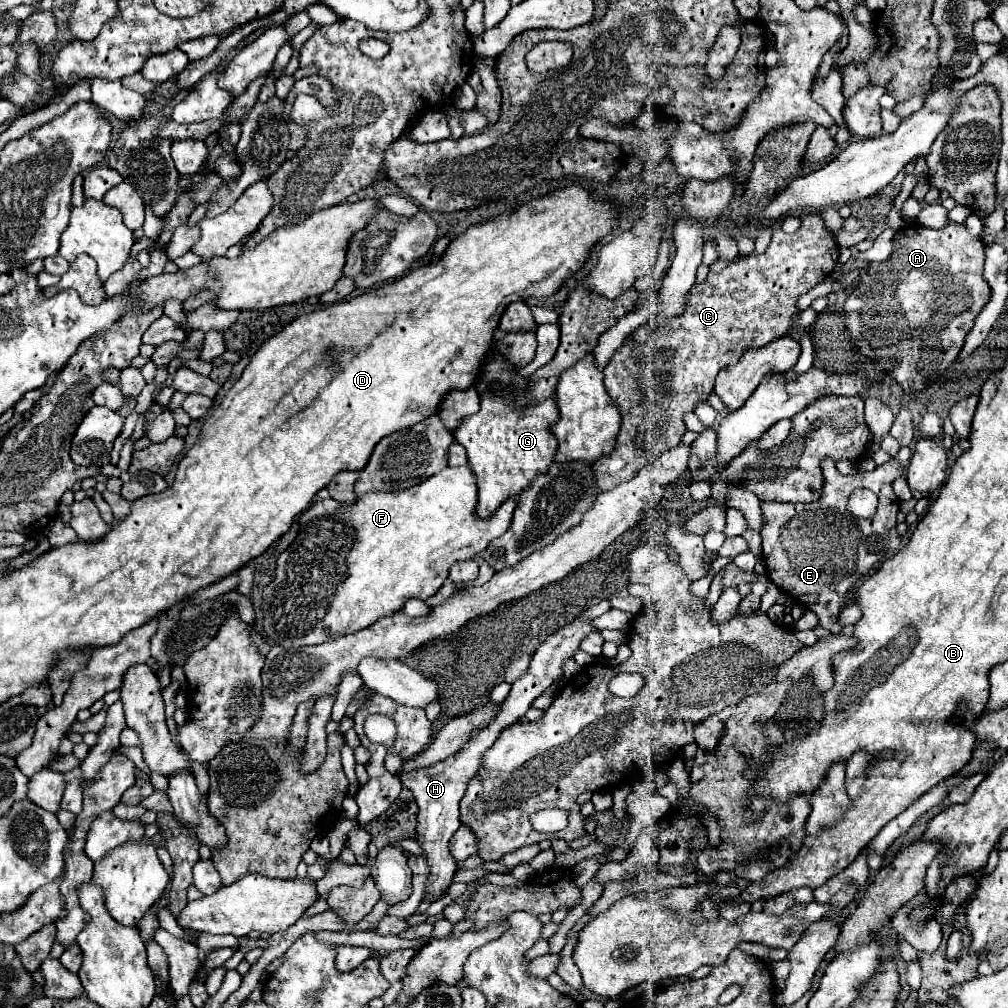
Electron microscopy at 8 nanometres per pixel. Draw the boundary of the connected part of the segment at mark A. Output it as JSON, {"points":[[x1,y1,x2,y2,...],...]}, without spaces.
{"points":[[919,223,903,225,893,239,893,253,889,255,889,259,883,263,869,263,869,267,861,273,853,293,845,299,841,313,821,311,813,325,809,325,807,329,793,329,791,337,799,339,801,335,809,335,815,347,815,365,823,367,827,373,851,373,855,367,865,365,873,359,898,359,889,373,897,383,891,377,887,377,861,391,859,397,875,397,883,401,895,415,901,409,907,409,913,415,913,421,917,423,921,417,921,399,917,397,917,393,905,391,921,391,957,359,979,309,983,309,989,297,989,285,987,281,983,281,983,261,983,241,971,235,964,224,949,223,943,231,927,229]]}

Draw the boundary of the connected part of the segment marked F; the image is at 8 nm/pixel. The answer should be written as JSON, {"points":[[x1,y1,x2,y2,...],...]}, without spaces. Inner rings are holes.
{"points":[[469,465,447,467,441,473,435,473,427,481,421,481,419,485,409,487,409,489,391,491,391,493,363,493,363,495,357,497,357,501,353,505,339,503,339,501,335,501,331,497,315,501,313,505,309,505,301,513,299,533,297,533,295,541,279,555,279,559,277,559,277,577,265,587,265,593,263,593,263,631,265,631,265,635,269,639,273,639,275,643,279,643,279,645,289,645,289,643,299,643,301,647,303,645,319,645,319,643,325,643,325,641,331,641,331,639,361,631,363,627,373,625,379,617,401,611,401,607,403,607,403,603,407,599,427,599,427,597,435,595,437,589,443,585,443,581,449,577,449,567,453,563,479,557,483,553,483,549,489,545,491,539,501,537,509,529,515,507,517,507,517,497,507,497,493,517,485,517,485,519,477,517,477,513,475,513,475,509,477,509,477,479,475,479,473,471,469,469]]}

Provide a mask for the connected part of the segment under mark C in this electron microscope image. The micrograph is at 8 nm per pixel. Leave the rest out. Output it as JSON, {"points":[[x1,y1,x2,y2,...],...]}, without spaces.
{"points":[[803,211,801,227,793,235,775,231,765,253,739,255,733,261,717,259,709,269,709,277,703,283,695,283,689,291,685,311,681,315,659,321,651,331,647,331,647,325,637,327,603,369,605,387,619,405,623,423,617,435,615,449,595,461,595,479,599,491,607,491,623,481,633,479,647,463,655,461,661,453,677,447,683,433,687,431,683,415,695,411,697,403,709,399,719,369,735,363,747,351,747,347,763,347,787,335,799,315,799,297,813,289,819,281,827,279,833,273,837,261,839,247,833,231,825,227,819,211,815,211,815,215]]}

